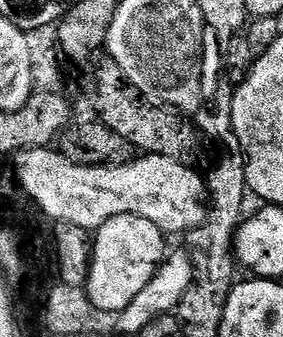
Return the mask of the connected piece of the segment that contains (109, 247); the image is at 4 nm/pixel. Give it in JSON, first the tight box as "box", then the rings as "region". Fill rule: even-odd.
{"box":[88,215,166,315],"region":[[[118,215],[95,230],[92,242],[92,266],[88,272],[88,297],[93,310],[118,315],[154,279],[160,265],[166,260],[166,234],[150,219],[138,215]]]}

